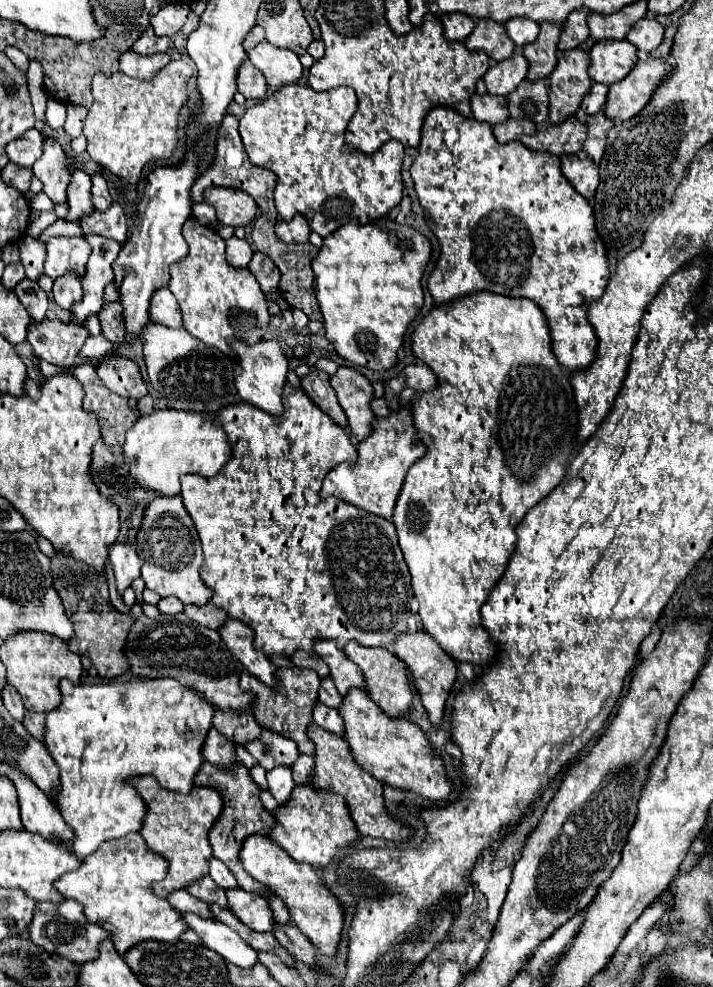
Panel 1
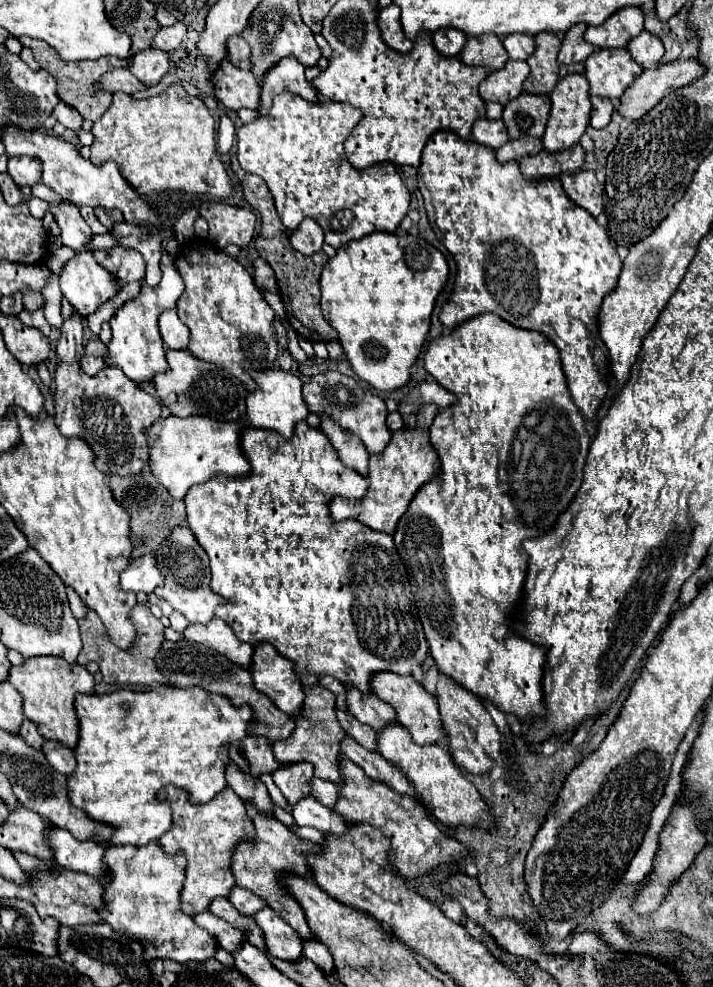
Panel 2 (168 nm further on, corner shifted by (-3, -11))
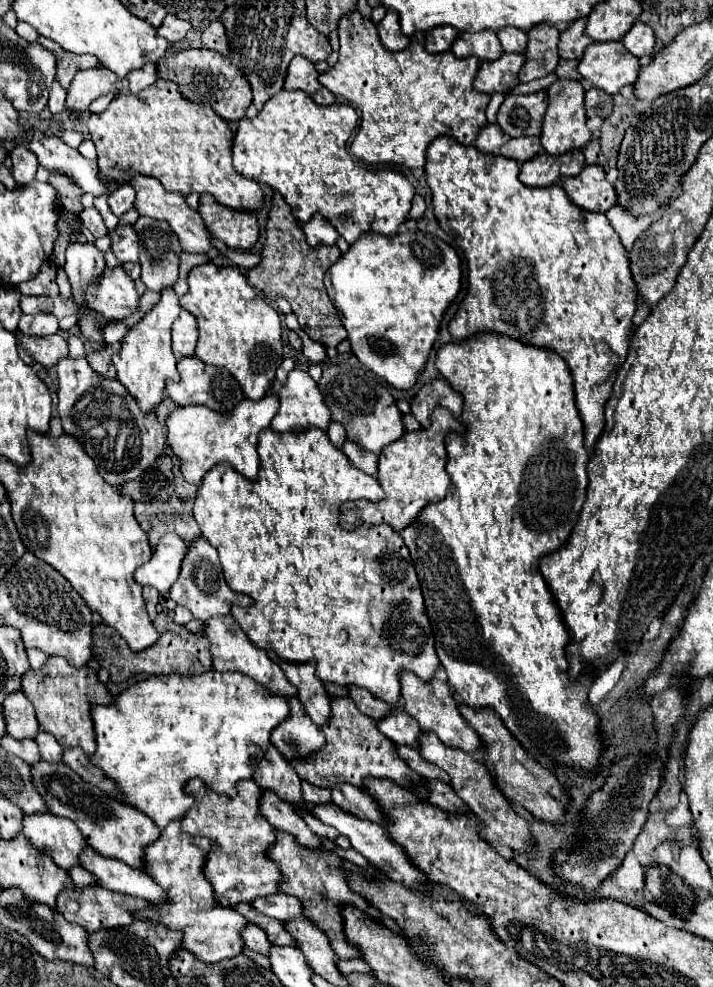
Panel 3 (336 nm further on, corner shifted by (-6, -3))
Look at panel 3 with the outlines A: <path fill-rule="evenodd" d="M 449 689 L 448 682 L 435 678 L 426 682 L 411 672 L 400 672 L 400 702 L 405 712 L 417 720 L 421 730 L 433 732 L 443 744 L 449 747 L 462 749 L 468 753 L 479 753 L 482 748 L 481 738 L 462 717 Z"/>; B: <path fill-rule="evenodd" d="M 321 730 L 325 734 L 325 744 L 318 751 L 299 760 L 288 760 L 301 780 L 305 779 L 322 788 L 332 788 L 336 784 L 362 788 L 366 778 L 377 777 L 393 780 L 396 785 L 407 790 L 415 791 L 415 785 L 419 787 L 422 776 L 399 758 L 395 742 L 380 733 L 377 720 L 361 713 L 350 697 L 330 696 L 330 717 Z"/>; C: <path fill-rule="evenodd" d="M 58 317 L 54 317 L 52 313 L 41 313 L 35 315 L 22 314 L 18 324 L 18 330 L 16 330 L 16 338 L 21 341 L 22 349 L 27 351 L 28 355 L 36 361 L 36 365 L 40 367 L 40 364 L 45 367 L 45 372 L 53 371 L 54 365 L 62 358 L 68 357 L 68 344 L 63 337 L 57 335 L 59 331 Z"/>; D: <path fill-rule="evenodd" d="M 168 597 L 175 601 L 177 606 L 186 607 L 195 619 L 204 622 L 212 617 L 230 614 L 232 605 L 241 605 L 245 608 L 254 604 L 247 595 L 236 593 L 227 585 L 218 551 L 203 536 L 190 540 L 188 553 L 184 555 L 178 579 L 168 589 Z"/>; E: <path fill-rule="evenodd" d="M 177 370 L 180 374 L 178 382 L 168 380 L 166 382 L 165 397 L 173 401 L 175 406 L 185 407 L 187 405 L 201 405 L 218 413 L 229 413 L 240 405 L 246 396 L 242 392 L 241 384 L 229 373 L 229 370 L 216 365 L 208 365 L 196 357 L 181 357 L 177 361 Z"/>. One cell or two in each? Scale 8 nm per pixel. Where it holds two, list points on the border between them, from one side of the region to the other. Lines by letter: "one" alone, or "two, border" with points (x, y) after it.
A: one
B: one
C: two, border (18, 330), (20, 329), (26, 335), (46, 336), (56, 334)
D: one
E: one

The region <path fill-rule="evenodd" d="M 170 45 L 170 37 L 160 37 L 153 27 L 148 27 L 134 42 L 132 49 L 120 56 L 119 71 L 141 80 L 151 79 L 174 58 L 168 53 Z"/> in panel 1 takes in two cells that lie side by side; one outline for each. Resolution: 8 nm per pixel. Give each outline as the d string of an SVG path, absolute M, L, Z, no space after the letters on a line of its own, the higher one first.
M148 27L144 34L138 38L133 44L132 50L135 53L150 55L160 52L168 53L170 49L171 38L168 36L159 36L155 34L153 27Z
M130 49L120 56L119 71L127 74L127 76L147 80L169 64L173 58L174 56L166 52L143 55Z

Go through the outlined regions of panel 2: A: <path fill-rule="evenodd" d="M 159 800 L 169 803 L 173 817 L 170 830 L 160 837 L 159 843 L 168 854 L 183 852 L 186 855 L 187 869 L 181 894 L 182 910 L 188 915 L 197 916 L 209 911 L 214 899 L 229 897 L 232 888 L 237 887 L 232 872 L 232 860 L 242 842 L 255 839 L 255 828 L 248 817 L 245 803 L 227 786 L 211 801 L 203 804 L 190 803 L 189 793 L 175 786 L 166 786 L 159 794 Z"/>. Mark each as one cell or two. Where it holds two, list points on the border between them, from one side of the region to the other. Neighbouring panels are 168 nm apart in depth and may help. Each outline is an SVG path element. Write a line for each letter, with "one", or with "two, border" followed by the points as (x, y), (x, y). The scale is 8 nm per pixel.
A: one

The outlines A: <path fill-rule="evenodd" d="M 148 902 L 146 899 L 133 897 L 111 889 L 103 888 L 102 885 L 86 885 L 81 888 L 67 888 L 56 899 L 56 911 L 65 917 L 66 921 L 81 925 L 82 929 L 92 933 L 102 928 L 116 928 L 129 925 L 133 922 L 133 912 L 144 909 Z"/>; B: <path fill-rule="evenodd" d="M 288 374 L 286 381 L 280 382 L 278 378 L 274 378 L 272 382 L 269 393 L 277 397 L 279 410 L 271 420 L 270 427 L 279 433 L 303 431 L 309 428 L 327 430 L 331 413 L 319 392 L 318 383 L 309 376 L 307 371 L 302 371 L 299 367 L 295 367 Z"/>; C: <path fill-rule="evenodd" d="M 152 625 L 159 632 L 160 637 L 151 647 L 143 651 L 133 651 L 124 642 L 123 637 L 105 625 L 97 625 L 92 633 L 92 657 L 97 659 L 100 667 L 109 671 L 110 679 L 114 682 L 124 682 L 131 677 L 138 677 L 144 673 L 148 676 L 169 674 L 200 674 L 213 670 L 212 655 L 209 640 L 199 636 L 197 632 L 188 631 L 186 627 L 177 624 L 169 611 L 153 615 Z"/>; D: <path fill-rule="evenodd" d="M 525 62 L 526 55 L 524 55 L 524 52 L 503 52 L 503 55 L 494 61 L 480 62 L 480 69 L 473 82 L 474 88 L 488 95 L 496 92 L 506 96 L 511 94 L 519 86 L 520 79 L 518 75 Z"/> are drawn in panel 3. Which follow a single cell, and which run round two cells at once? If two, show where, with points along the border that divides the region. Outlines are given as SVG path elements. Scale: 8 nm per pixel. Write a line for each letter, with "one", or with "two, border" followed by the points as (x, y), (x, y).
A: one
B: one
C: one
D: one

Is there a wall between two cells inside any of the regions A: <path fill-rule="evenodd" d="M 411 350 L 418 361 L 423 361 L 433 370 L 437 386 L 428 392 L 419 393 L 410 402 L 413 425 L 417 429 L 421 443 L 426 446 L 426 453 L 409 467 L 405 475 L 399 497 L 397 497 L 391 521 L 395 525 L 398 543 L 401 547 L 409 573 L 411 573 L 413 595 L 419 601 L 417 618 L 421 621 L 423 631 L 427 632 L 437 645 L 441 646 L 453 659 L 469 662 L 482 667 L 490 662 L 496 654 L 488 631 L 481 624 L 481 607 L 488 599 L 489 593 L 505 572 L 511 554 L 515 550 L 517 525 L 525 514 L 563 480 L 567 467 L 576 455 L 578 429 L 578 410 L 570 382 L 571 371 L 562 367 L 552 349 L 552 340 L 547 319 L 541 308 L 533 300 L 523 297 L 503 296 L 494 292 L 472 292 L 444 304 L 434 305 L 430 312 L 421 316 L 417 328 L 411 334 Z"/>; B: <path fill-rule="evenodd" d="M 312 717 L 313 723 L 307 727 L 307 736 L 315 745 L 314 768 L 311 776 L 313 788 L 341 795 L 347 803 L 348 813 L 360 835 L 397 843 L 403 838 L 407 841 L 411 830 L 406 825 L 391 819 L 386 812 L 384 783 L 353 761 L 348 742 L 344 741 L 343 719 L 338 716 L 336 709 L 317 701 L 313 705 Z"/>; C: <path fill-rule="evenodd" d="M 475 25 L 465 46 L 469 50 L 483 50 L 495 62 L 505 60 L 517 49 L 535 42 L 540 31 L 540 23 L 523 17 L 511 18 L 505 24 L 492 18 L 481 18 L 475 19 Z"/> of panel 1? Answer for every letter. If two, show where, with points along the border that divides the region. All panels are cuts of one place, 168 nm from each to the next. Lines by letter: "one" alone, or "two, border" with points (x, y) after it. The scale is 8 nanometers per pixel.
A: one
B: two, border (313, 723), (328, 729), (343, 735)
C: two, border (504, 24), (506, 34), (518, 48)

